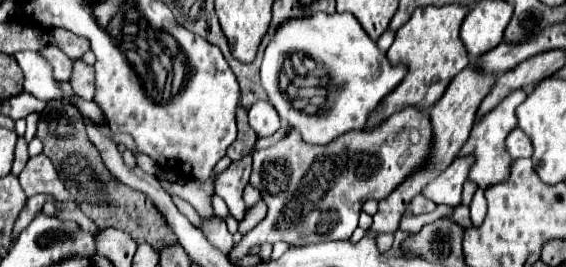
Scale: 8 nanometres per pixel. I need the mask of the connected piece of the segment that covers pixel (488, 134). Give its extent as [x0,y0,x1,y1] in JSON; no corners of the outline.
[457,89,525,189]

